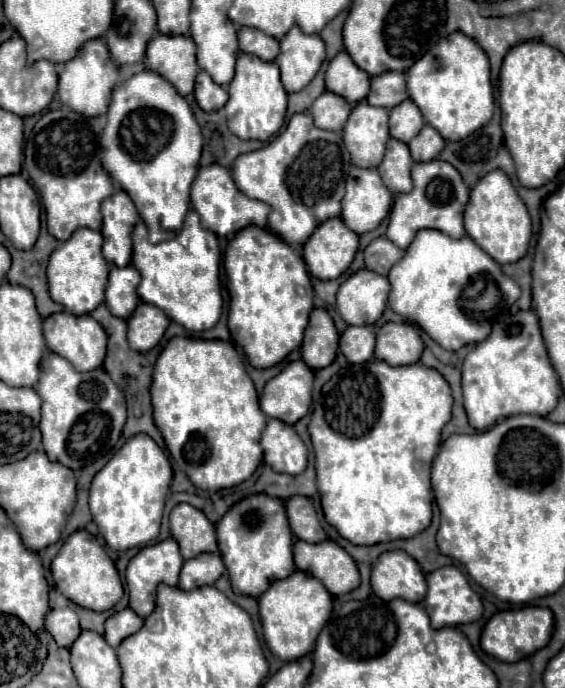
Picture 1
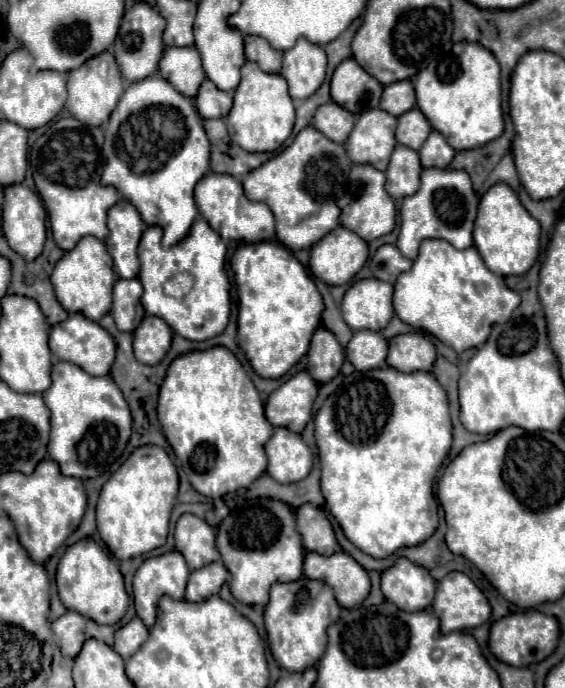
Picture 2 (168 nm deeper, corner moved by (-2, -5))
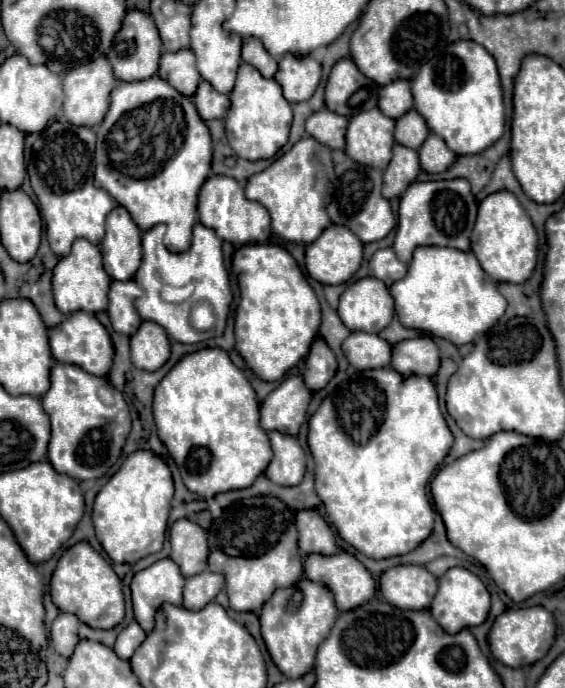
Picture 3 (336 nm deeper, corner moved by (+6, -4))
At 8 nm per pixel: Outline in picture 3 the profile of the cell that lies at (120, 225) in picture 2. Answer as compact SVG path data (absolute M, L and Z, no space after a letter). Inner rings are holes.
M116 206L106 218L106 236L100 242L100 252L104 258L104 270L112 280L130 280L142 262L140 228L134 226L128 210L124 210L122 206Z

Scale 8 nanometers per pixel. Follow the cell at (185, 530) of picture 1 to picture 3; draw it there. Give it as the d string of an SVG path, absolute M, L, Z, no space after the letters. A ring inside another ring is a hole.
M180 518L172 524L170 528L170 546L172 546L172 552L170 552L170 558L178 564L182 576L192 576L192 574L200 574L208 568L208 534L194 522L186 520L186 518Z

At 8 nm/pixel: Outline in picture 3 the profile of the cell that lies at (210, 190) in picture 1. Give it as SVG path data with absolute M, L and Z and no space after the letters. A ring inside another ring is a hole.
M208 176L198 194L198 216L204 226L212 226L222 240L230 244L266 242L270 238L270 214L258 202L244 196L244 186L228 176Z

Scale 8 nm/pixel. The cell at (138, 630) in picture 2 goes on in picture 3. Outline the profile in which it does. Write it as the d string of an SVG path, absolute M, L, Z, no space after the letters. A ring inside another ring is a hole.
M130 622L116 638L114 642L114 652L122 658L122 660L128 660L134 650L140 646L140 642L144 642L146 638L146 632L136 624L136 622Z

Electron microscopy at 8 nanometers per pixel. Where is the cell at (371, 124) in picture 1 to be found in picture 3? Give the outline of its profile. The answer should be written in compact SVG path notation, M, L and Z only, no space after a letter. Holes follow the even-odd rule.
M374 108L360 112L350 120L344 152L356 162L384 170L384 166L388 166L392 158L392 144L394 120Z

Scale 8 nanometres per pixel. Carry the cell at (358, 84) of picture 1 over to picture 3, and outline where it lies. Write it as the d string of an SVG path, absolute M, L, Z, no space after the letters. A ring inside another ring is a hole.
M342 58L334 64L326 82L326 106L336 114L352 118L376 108L378 90L380 86L364 78L350 58Z

